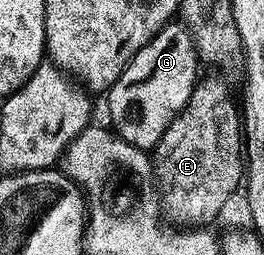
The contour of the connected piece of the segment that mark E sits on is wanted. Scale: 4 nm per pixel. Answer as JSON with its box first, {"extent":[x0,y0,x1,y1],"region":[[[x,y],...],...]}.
{"extent":[152,75,243,226],"region":[[[202,75],[193,85],[193,93],[187,106],[167,126],[163,138],[152,153],[153,171],[164,203],[178,216],[185,226],[209,226],[209,223],[225,208],[233,191],[243,184],[243,137],[238,101],[229,88],[217,76]]]}

